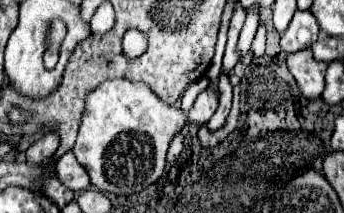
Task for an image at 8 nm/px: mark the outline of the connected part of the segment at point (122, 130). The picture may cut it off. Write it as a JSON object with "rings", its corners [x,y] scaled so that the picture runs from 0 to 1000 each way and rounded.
{"rings":[[[308,380],[250,455],[244,559],[203,709],[256,803],[262,859],[279,887],[331,915],[390,915],[453,859],[477,812],[483,709],[506,624],[547,568],[587,596],[622,540],[628,502],[634,455],[616,418],[593,418],[570,455],[552,531],[529,531],[529,512],[471,484],[419,390]]]}

